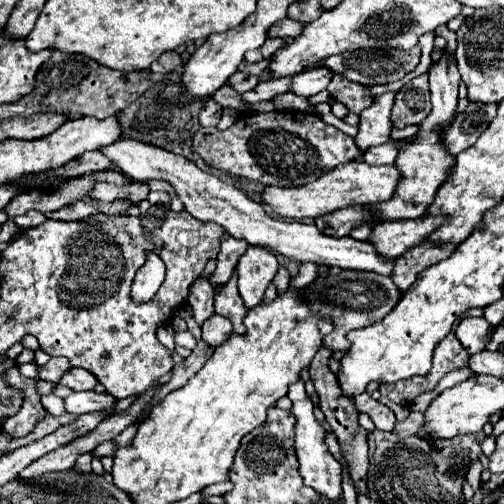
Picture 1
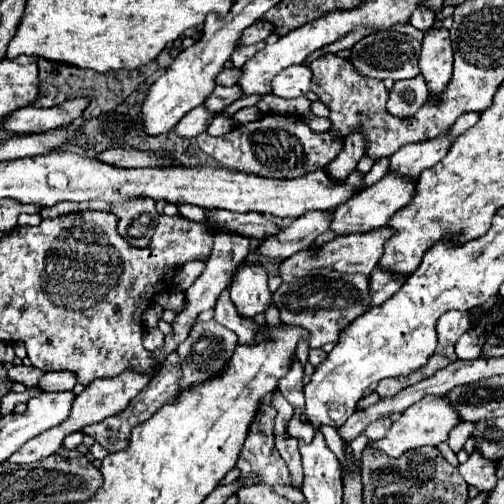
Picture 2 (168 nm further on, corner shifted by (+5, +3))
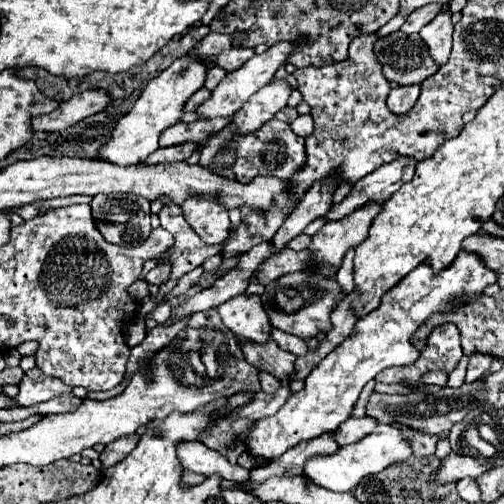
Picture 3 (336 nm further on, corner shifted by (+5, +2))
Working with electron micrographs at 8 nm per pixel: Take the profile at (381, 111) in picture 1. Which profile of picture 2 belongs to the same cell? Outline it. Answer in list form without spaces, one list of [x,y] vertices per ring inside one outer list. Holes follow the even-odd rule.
[[[349,134],[343,142],[343,150],[339,152],[339,156],[335,160],[331,160],[327,166],[325,166],[325,172],[337,180],[337,182],[343,182],[347,178],[347,174],[351,174],[357,166],[357,162],[361,160],[363,156],[363,136],[361,134]]]

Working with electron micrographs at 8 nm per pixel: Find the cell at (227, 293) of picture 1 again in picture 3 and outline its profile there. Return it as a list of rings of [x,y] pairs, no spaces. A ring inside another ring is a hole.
[[[269,339],[267,343],[251,343],[251,341],[241,341],[239,343],[243,349],[245,359],[255,365],[261,371],[267,371],[275,375],[279,381],[289,381],[295,375],[295,355],[281,349],[277,341]]]

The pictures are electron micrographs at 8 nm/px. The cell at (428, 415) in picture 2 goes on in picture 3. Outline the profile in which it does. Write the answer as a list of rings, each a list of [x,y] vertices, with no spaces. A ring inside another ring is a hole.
[[[379,425],[371,435],[363,437],[357,443],[341,447],[335,455],[309,459],[303,465],[303,469],[305,469],[305,475],[319,487],[325,487],[325,489],[331,489],[331,491],[351,491],[365,475],[375,475],[375,473],[383,471],[385,467],[389,467],[393,463],[407,461],[411,455],[413,455],[411,441],[403,435],[401,427]]]

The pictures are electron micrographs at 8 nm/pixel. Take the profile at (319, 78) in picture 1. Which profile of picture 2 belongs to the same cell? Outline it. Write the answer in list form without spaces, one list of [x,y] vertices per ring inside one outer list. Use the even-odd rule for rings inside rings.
[[[303,64],[289,66],[271,80],[271,94],[279,98],[297,98],[309,92],[311,70]]]

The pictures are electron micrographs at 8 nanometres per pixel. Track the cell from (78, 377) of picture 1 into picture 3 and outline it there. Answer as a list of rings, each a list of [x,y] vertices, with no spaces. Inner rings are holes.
[[[35,367],[25,373],[25,377],[19,385],[19,395],[15,397],[15,401],[23,407],[29,407],[29,405],[35,405],[41,401],[49,401],[65,391],[71,391],[71,387],[67,387],[61,379],[41,375],[41,371]]]

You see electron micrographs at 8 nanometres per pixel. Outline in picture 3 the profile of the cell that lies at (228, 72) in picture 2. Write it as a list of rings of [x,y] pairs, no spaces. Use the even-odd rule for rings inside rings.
[[[213,65],[213,67],[209,69],[209,75],[207,75],[207,81],[205,81],[205,87],[207,87],[207,89],[215,89],[217,83],[219,83],[225,75],[227,75],[227,71],[223,71],[221,67]]]

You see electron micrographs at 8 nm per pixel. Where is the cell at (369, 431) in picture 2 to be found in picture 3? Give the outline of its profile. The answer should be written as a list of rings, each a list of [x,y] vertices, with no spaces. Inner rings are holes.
[[[349,417],[345,423],[339,425],[337,433],[339,433],[339,445],[347,445],[347,443],[357,443],[359,439],[367,437],[371,431],[375,431],[377,423],[371,417],[363,417],[363,419],[355,419]]]

